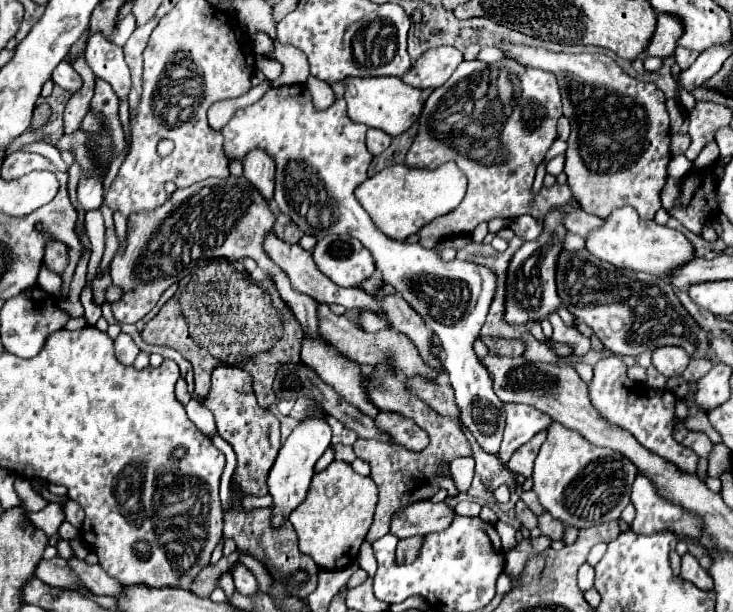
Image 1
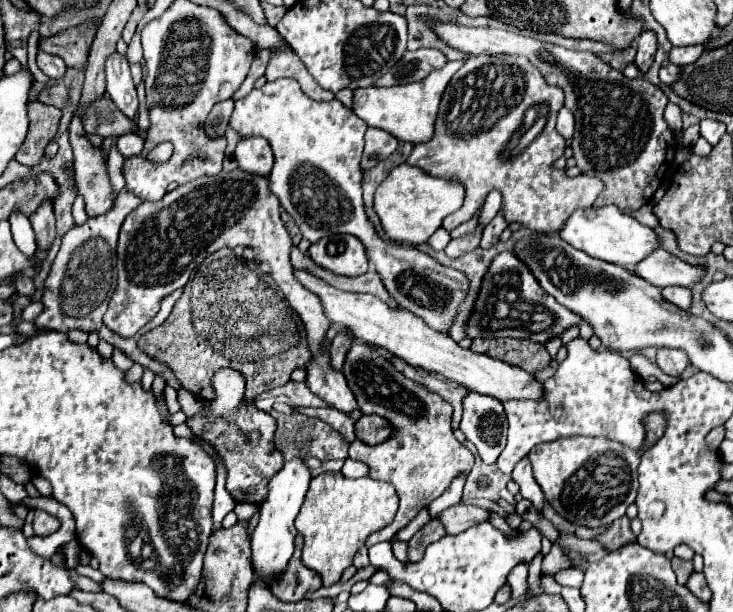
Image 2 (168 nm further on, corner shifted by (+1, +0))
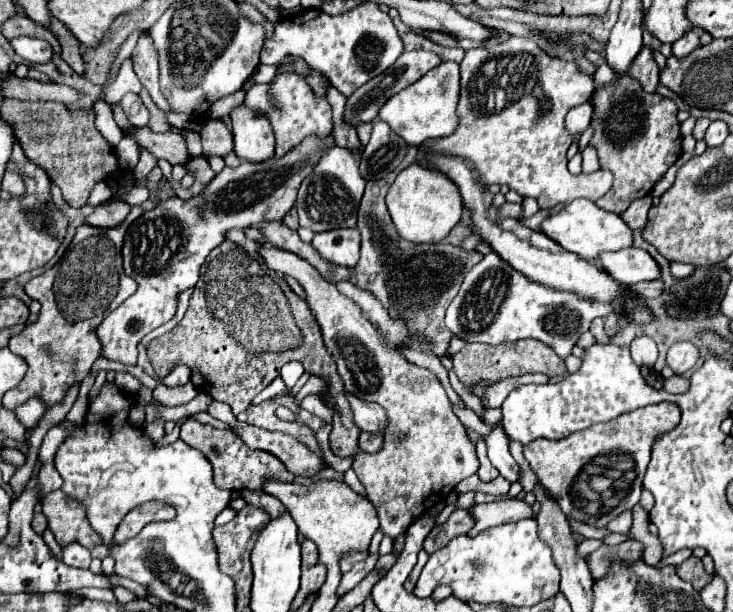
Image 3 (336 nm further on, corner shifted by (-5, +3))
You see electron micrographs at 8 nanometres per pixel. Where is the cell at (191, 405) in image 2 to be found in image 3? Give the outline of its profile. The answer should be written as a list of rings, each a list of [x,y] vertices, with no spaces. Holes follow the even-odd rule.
[[[212,401],[208,405],[208,413],[214,419],[226,423],[240,439],[244,439],[244,443],[250,449],[262,449],[276,455],[286,465],[286,469],[292,471],[294,475],[312,477],[316,471],[324,467],[322,459],[318,459],[306,445],[298,443],[294,437],[284,433],[272,433],[254,425],[246,425],[234,417],[234,413],[226,403]]]

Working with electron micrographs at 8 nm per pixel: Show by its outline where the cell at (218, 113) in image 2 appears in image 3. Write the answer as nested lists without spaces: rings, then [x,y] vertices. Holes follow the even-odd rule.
[[[208,119],[200,131],[204,155],[228,155],[232,151],[232,133],[222,119]]]

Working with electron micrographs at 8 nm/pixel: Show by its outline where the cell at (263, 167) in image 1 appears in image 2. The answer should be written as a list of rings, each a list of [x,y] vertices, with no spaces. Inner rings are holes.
[[[258,136],[240,138],[236,144],[236,150],[234,150],[234,158],[238,160],[238,164],[244,172],[252,172],[252,174],[260,174],[260,176],[268,176],[272,170],[272,164],[274,164],[268,140],[258,138]]]

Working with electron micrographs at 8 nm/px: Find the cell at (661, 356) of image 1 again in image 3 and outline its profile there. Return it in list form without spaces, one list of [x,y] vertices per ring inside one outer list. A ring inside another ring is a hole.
[[[678,341],[678,343],[674,343],[668,349],[666,363],[668,363],[668,367],[674,373],[682,375],[682,373],[690,371],[696,365],[698,357],[700,357],[700,351],[698,351],[698,347],[694,343],[690,343],[690,341]]]

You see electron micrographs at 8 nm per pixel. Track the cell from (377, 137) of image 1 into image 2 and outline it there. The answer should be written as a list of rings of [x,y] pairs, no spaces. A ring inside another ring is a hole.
[[[368,128],[360,168],[362,170],[374,168],[378,162],[392,156],[396,152],[396,148],[398,148],[398,140],[394,136],[390,136],[388,132],[384,132],[380,128]]]

